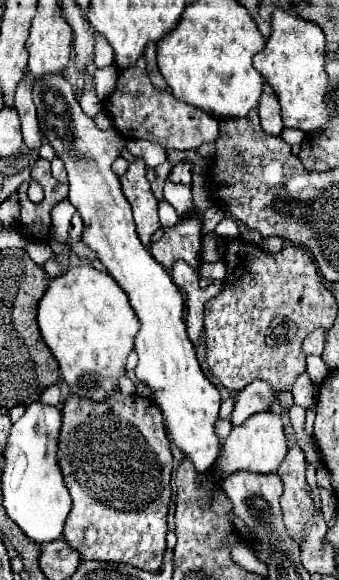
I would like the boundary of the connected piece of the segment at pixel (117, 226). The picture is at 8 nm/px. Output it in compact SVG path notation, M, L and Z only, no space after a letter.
M61 74L35 78L33 102L43 136L65 162L69 202L77 208L85 224L83 242L97 252L101 264L125 290L137 318L141 320L141 330L135 338L135 352L139 356L135 374L141 382L151 386L173 442L187 458L191 458L197 472L207 472L219 456L215 422L219 418L221 396L197 362L195 348L183 322L183 298L179 288L173 284L169 272L155 262L135 232L131 206L123 196L119 176L111 168L119 156L123 138L115 128L99 130L95 126L95 122L81 110L69 80Z

